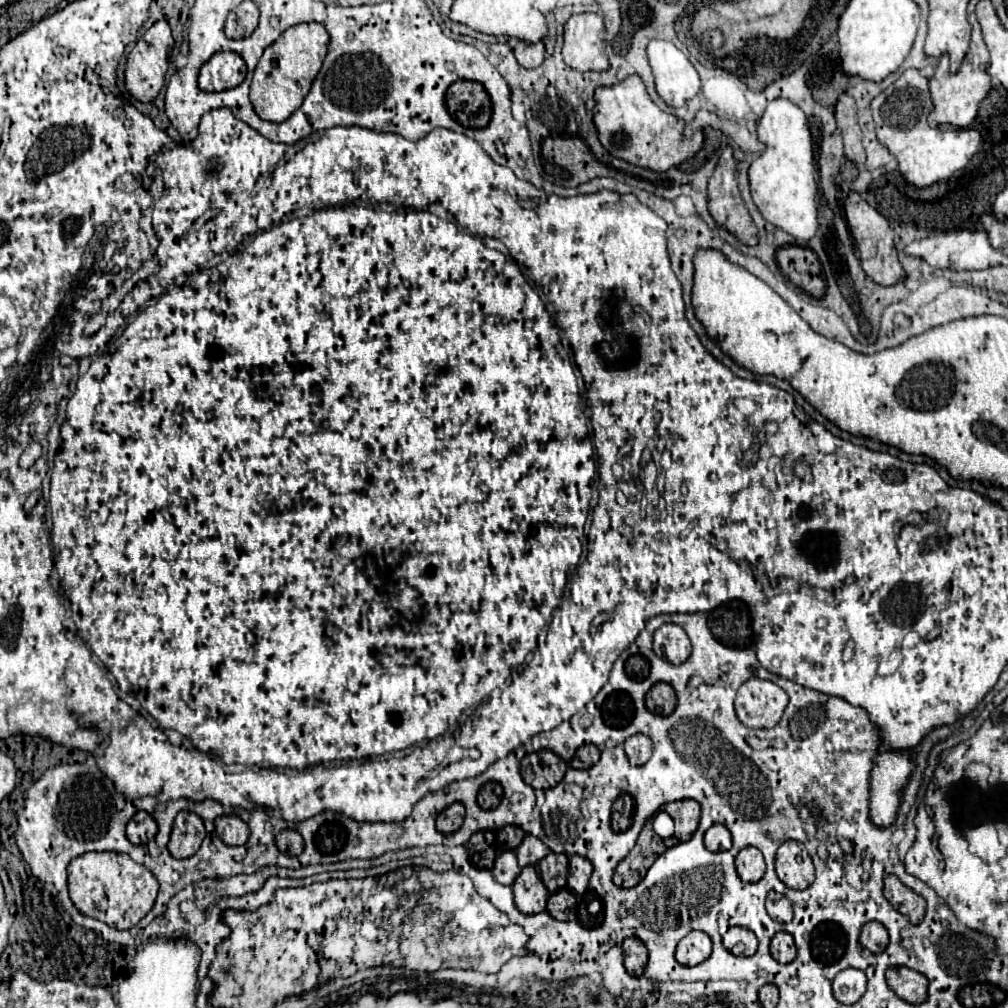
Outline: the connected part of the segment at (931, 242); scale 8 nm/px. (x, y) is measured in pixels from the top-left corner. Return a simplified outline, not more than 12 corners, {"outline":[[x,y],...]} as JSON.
{"outline":[[950,231],[904,249],[936,269],[1002,263],[986,231]]}

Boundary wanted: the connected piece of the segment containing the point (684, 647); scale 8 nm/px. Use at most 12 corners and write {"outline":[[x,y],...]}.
{"outline":[[666,623],[654,633],[654,653],[682,665],[692,643],[680,625]]}

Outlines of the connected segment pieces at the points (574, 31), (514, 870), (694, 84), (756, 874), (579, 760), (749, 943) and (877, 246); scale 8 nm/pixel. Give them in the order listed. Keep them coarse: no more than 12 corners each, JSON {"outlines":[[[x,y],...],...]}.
{"outlines":[[[596,13],[564,25],[564,63],[606,71],[604,23]],[[500,852],[492,875],[500,885],[512,885],[520,875],[516,855]],[[670,41],[648,43],[656,91],[682,107],[700,91],[688,57]],[[756,847],[736,855],[736,871],[744,883],[762,879],[766,865]],[[582,745],[570,761],[574,769],[590,769],[600,759],[596,745]],[[730,927],[722,937],[734,955],[754,955],[758,939],[750,929]],[[854,191],[846,221],[862,269],[878,285],[900,283],[898,235]]]}

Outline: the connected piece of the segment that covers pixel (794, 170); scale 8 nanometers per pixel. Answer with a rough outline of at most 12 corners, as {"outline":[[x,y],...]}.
{"outline":[[774,99],[748,171],[768,223],[806,243],[818,187],[804,111]]}

